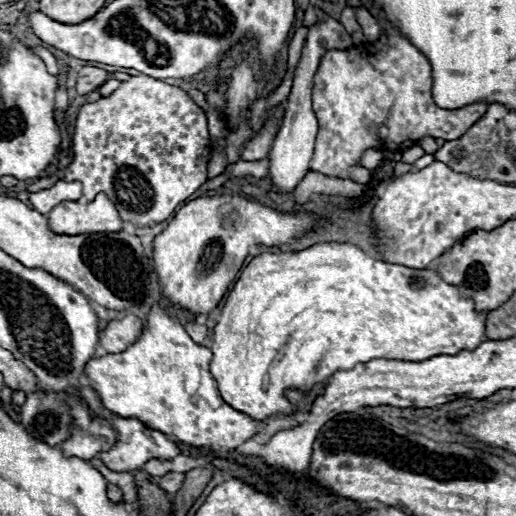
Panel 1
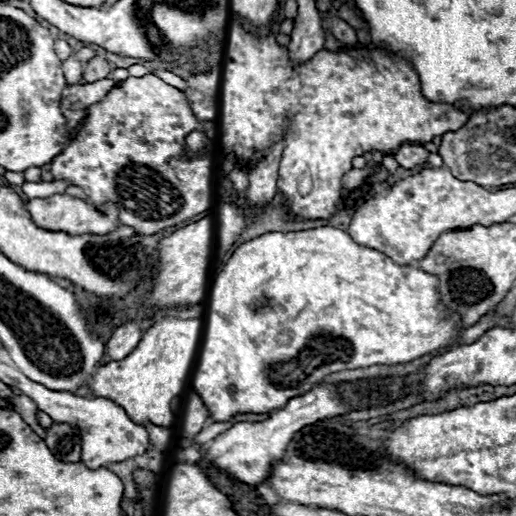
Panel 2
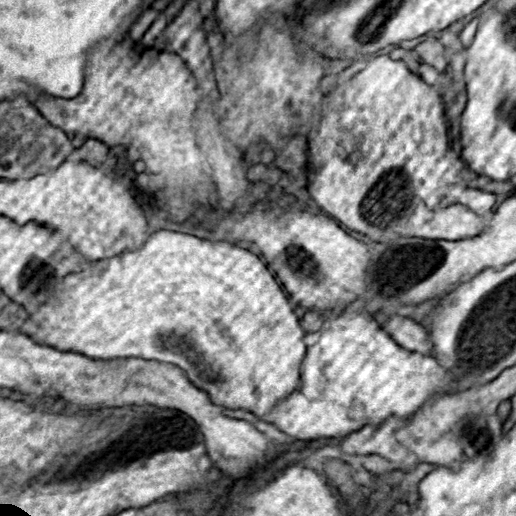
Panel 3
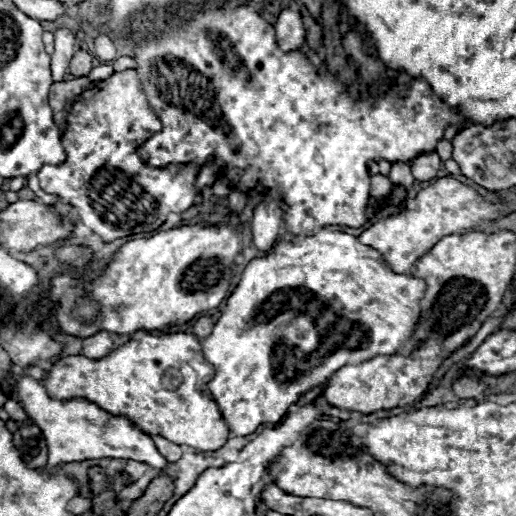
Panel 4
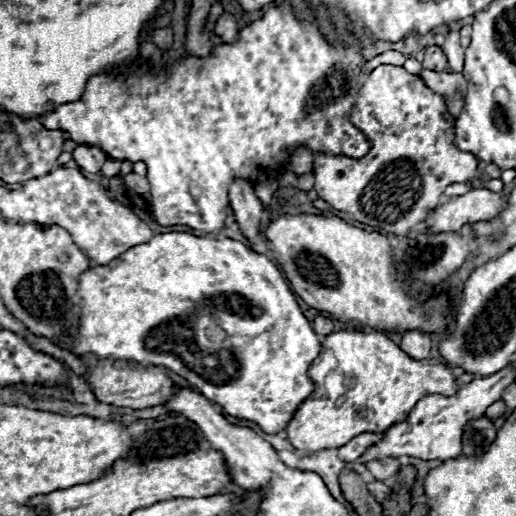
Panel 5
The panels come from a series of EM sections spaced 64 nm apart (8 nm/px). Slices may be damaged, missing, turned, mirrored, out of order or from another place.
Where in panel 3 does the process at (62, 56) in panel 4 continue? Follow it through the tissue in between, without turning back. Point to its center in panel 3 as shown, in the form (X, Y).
(458, 63)

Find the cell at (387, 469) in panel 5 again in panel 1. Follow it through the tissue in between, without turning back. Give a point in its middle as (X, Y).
(157, 467)

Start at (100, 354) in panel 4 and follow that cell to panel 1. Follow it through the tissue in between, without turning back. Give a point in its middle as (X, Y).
(116, 336)

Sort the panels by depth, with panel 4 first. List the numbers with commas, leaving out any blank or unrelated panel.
4, 5, 2, 3, 1

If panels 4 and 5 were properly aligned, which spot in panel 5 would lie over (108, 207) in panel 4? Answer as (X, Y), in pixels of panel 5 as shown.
(406, 199)

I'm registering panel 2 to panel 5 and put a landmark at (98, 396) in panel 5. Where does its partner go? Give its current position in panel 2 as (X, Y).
(402, 396)

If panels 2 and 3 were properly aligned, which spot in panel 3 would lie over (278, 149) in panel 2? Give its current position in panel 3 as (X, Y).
(218, 158)

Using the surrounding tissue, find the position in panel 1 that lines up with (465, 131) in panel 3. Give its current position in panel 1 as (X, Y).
(55, 142)

